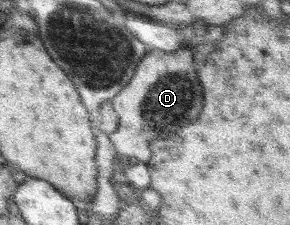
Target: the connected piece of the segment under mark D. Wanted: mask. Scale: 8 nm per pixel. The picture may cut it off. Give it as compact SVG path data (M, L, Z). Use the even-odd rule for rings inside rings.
M192 48L172 52L148 50L140 59L132 77L124 88L110 100L119 118L116 132L109 135L118 156L134 156L140 162L151 159L149 144L160 137L167 137L194 120L202 110L202 88L194 74Z

